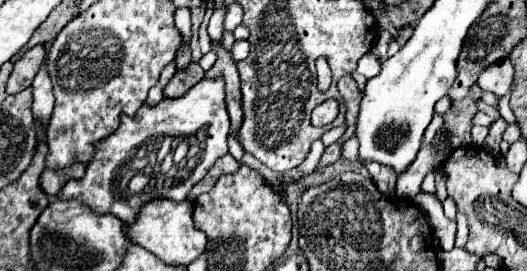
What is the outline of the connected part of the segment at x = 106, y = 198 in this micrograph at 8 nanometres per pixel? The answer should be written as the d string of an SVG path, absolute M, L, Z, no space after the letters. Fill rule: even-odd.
M205 78L177 100L165 98L153 108L143 104L135 118L129 118L123 114L121 126L109 138L97 144L97 154L93 156L93 162L87 166L85 178L67 182L65 188L57 194L57 198L77 198L97 212L109 212L117 216L119 220L123 220L125 224L131 224L137 216L137 210L141 208L141 202L147 202L151 198L169 198L175 202L185 200L187 192L209 172L213 162L217 162L217 158L227 152L229 132L231 130L229 130L229 114L225 106L225 82L223 78ZM157 136L187 138L187 144L189 144L187 172L167 172L165 178L159 180L159 184L151 184L147 190L139 194L131 194L127 198L117 196L113 192L113 182L117 180L119 166L133 160L137 150L149 138L157 138Z

